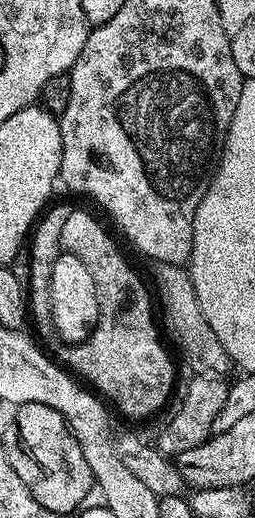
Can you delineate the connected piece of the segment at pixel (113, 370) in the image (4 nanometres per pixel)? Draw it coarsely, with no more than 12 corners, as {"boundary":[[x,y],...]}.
{"boundary":[[86,210],[28,238],[28,294],[61,249],[96,283],[98,323],[57,361],[126,418],[174,390],[152,294]]}

